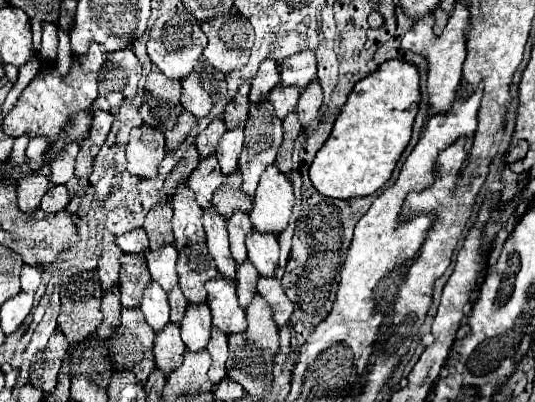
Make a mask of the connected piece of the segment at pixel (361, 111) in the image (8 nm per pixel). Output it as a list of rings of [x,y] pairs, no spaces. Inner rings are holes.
[[[398,59],[386,61],[380,65],[376,73],[358,81],[352,93],[348,95],[340,115],[336,117],[330,137],[320,147],[316,159],[310,165],[310,181],[318,189],[318,193],[334,199],[352,199],[372,195],[374,191],[378,191],[390,179],[396,161],[400,159],[402,151],[410,141],[412,123],[418,113],[418,103],[420,103],[420,75],[418,69],[406,61]]]

